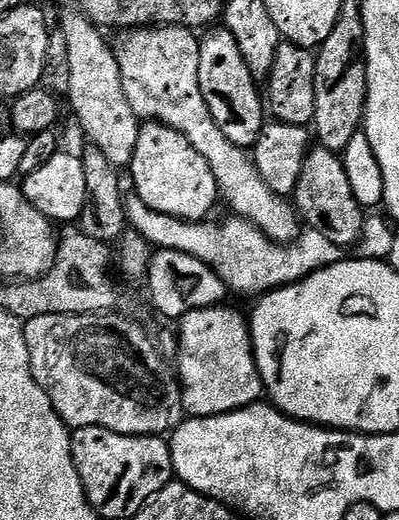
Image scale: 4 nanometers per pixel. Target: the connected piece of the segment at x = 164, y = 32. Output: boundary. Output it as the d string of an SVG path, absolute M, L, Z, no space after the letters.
M162 25L160 27L142 27L140 29L127 29L116 34L117 38L112 38L111 44L113 54L119 65L119 75L123 81L123 92L127 101L131 105L132 111L145 121L158 121L160 125L166 125L182 133L207 159L211 171L217 180L219 197L222 202L233 208L232 212L236 216L242 217L245 221L250 221L259 231L263 231L265 237L270 237L272 241L277 241L280 245L285 245L289 241L294 241L299 236L303 228L303 222L298 216L296 208L284 196L276 194L263 181L258 173L250 154L241 149L211 119L211 111L207 111L207 103L203 103L203 94L199 89L199 47L201 42L198 34L194 30L183 25Z

